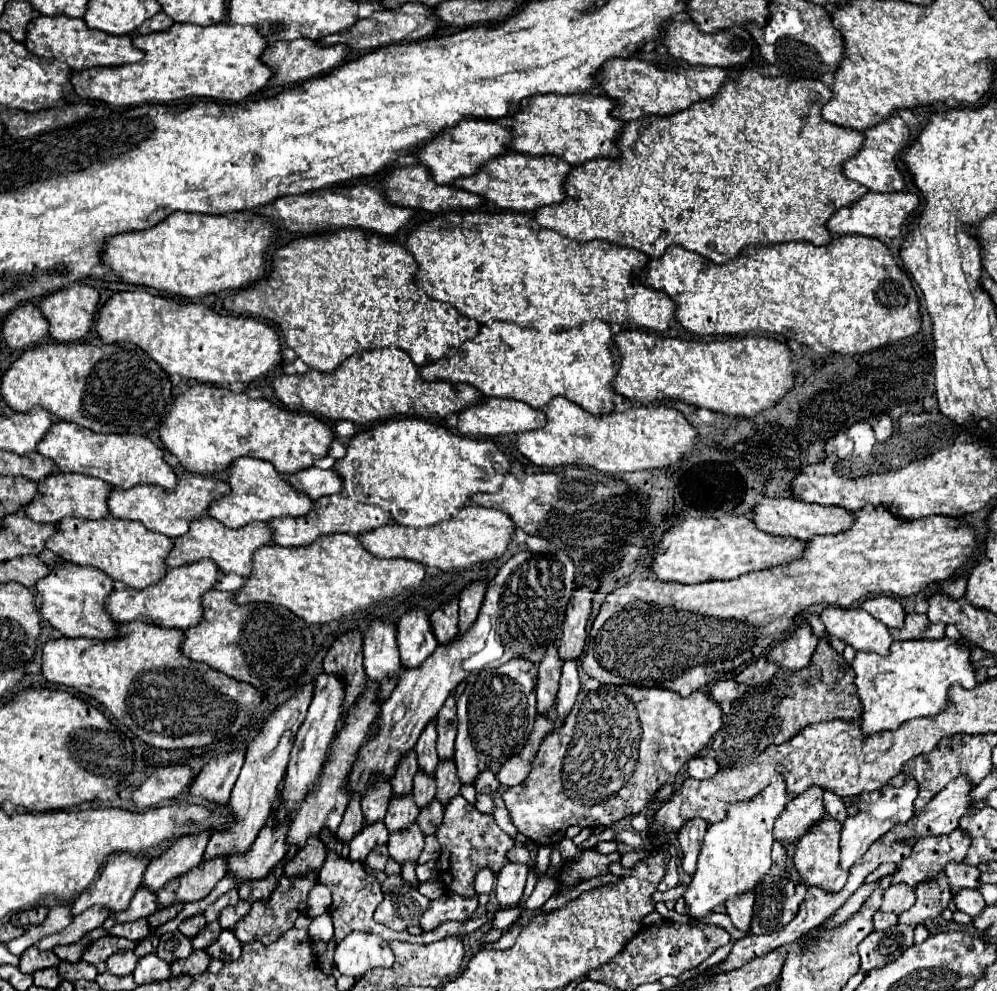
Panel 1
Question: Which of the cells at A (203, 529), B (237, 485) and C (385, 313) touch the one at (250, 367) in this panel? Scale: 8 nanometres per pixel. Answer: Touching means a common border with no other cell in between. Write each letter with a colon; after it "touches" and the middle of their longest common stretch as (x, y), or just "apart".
A: apart
B: apart
C: touches (264, 320)

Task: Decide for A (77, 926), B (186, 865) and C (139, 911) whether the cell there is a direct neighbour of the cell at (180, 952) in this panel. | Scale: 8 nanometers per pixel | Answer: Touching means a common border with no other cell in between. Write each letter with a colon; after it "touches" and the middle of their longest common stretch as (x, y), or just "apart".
A: apart
B: apart
C: apart

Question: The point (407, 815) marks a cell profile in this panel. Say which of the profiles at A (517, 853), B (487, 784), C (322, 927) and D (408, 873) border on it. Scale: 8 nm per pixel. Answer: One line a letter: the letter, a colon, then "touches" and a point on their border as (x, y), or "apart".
A: apart
B: apart
C: apart
D: apart

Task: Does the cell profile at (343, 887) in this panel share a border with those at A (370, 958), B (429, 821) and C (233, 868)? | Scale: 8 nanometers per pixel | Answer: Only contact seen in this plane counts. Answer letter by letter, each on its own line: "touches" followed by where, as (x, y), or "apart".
A: touches (364, 932)
B: apart
C: apart

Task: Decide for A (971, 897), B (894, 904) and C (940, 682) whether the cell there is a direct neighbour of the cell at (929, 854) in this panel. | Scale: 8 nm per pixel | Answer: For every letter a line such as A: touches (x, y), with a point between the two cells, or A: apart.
A: apart
B: touches (904, 884)
C: apart

